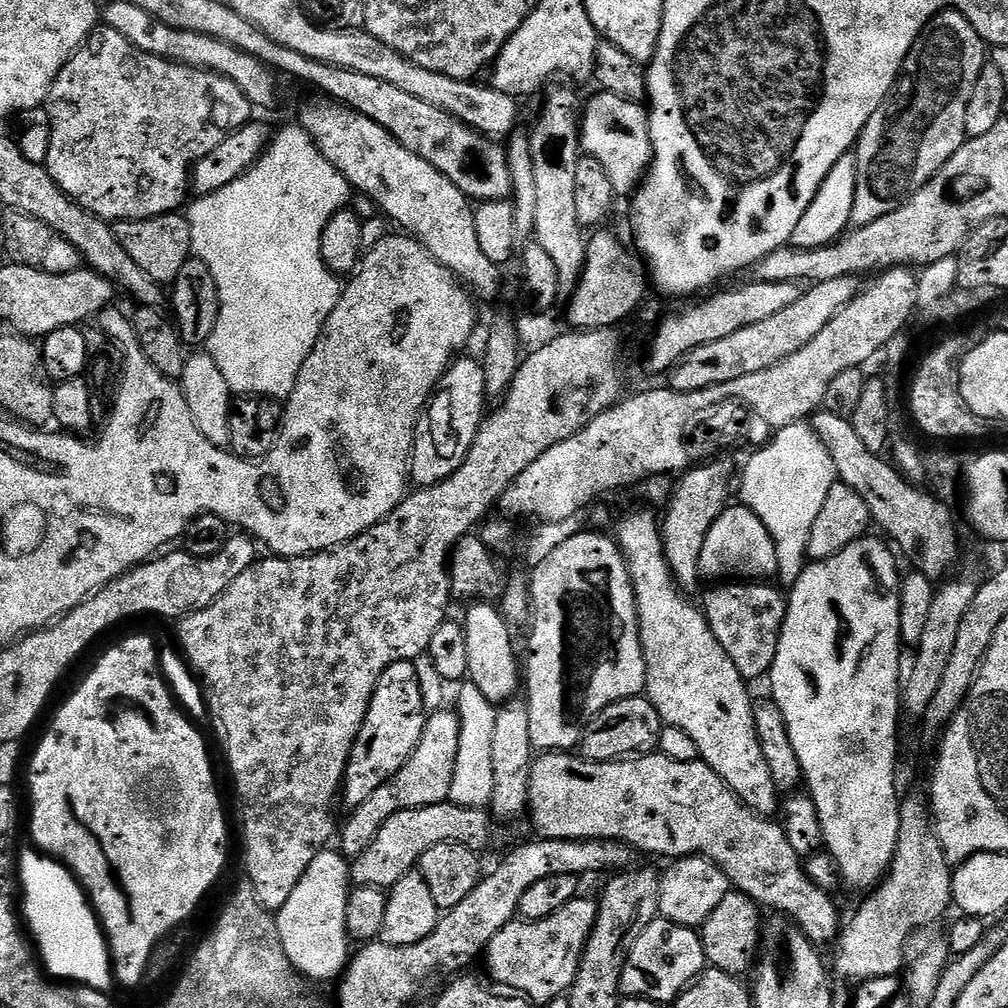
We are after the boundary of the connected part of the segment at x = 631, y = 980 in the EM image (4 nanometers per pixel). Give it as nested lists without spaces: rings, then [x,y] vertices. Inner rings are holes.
[[[657,918],[642,930],[630,958],[626,958],[626,970],[622,970],[621,997],[646,998],[662,1006],[675,1005],[676,1000],[700,977],[706,967],[704,947],[700,932],[663,918]]]

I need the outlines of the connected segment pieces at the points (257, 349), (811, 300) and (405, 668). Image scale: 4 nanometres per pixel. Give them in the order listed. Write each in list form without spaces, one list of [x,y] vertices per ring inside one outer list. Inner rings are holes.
[[[293,126],[293,128],[282,129],[277,136],[275,133],[271,137],[268,147],[265,148],[264,155],[244,175],[234,182],[230,182],[230,186],[222,186],[222,190],[218,190],[214,194],[191,201],[192,209],[190,209],[190,204],[186,215],[190,222],[192,256],[206,262],[206,266],[210,266],[210,274],[214,274],[214,286],[218,286],[218,298],[220,299],[218,322],[210,334],[206,351],[214,358],[214,362],[218,362],[218,370],[222,370],[222,378],[226,378],[230,390],[237,397],[287,398],[294,390],[298,374],[302,370],[306,358],[310,358],[310,350],[314,350],[314,346],[326,326],[326,318],[330,318],[334,306],[338,306],[340,301],[342,284],[322,262],[320,239],[326,222],[330,222],[332,215],[347,205],[344,203],[347,202],[348,195],[350,195],[350,189],[346,178],[342,178],[342,174],[338,174],[338,170],[334,170],[334,166],[330,166],[330,162],[326,162],[326,158],[322,158],[322,154],[316,149],[314,142],[306,135],[303,128]]]
[[[854,276],[834,278],[830,282],[811,285],[794,306],[786,306],[778,314],[757,322],[754,326],[746,326],[746,330],[737,330],[735,334],[721,338],[718,342],[710,342],[710,346],[700,346],[690,354],[686,354],[671,369],[670,388],[674,391],[705,390],[706,387],[734,382],[734,378],[742,378],[746,374],[754,374],[758,370],[766,370],[766,366],[774,366],[782,362],[782,358],[790,358],[790,354],[798,354],[806,342],[810,342],[822,330],[834,314],[838,314],[854,299],[858,291],[858,280]]]
[[[410,660],[394,662],[394,666],[387,668],[382,678],[378,678],[362,730],[358,730],[358,738],[352,747],[342,785],[345,809],[362,806],[362,802],[366,802],[366,798],[370,798],[378,786],[390,782],[390,778],[394,778],[394,774],[406,766],[410,754],[414,754],[418,746],[418,738],[422,738],[425,719],[426,709],[422,702],[422,689],[418,686],[415,663]]]

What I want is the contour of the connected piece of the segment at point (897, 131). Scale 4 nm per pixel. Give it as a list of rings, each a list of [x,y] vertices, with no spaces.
[[[960,11],[940,12],[927,24],[904,59],[896,84],[856,141],[853,229],[901,208],[954,158],[966,139],[966,105],[985,63],[984,39]]]

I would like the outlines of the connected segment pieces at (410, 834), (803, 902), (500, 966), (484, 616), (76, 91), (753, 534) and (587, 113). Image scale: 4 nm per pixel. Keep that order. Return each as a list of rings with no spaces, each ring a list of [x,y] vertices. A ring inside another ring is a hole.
[[[451,802],[400,810],[394,818],[382,822],[378,838],[374,838],[364,853],[351,861],[353,885],[385,890],[393,888],[419,865],[426,850],[442,846],[442,842],[454,842],[466,846],[466,850],[484,854],[492,844],[492,824],[493,817],[485,809],[463,808]]]
[[[546,752],[537,755],[532,761],[527,815],[529,817],[532,816],[532,828],[536,831],[533,833],[541,840],[616,840],[619,844],[628,845],[629,848],[637,853],[649,852],[652,856],[672,856],[671,858],[705,856],[710,862],[714,862],[714,866],[718,866],[722,870],[722,874],[726,874],[729,885],[735,891],[751,898],[761,909],[767,910],[767,908],[772,908],[768,910],[793,920],[802,930],[802,934],[806,934],[806,938],[811,940],[813,944],[825,946],[824,944],[830,943],[829,945],[831,945],[841,931],[842,920],[840,924],[840,912],[836,909],[835,902],[831,900],[830,897],[832,896],[825,889],[819,888],[809,878],[801,856],[794,850],[794,846],[790,846],[790,838],[786,838],[783,827],[777,821],[775,824],[775,819],[762,817],[744,805],[738,798],[738,794],[734,794],[734,790],[730,790],[730,786],[726,786],[724,779],[718,774],[714,774],[711,766],[704,763],[701,759],[694,762],[674,762],[674,758],[666,758],[659,754],[640,754],[635,758],[607,760],[597,764],[596,761],[586,760],[579,754]]]
[[[577,898],[572,900],[558,914],[550,914],[545,920],[521,920],[519,918],[510,921],[488,944],[486,961],[488,960],[488,972],[501,984],[504,990],[511,990],[519,994],[525,1000],[531,1000],[533,1005],[546,1006],[551,1000],[561,999],[572,991],[572,983],[578,974],[580,959],[584,953],[584,947],[588,941],[590,930],[594,930],[596,921],[597,901]]]
[[[476,602],[469,608],[472,609],[462,617],[466,651],[470,658],[467,679],[486,694],[490,703],[503,706],[522,688],[522,664],[516,661],[516,648],[512,645],[513,629],[495,603]]]
[[[97,26],[88,35],[81,48],[66,62],[66,66],[58,74],[58,78],[53,82],[52,88],[48,92],[47,108],[48,117],[46,120],[52,130],[50,154],[46,165],[48,173],[52,175],[54,182],[58,182],[60,189],[70,199],[93,212],[98,218],[109,222],[149,220],[155,216],[179,213],[189,199],[190,177],[198,161],[206,158],[206,154],[210,154],[210,150],[214,150],[214,146],[222,146],[222,142],[229,134],[230,126],[251,117],[248,115],[253,115],[254,112],[252,103],[248,101],[246,94],[242,94],[242,90],[230,78],[219,76],[217,72],[191,68],[185,64],[176,64],[173,60],[163,60],[154,54],[146,54],[142,50],[138,50],[138,46],[126,42],[126,38],[122,38],[122,34],[118,34],[118,30],[107,26]]]
[[[743,506],[725,508],[706,534],[706,546],[702,546],[700,555],[701,577],[709,576],[712,582],[768,582],[779,570],[776,547],[760,519]]]
[[[597,91],[592,101],[582,108],[580,122],[580,146],[585,156],[592,156],[602,162],[602,170],[606,170],[610,178],[610,186],[614,186],[617,197],[631,197],[641,187],[642,181],[652,167],[652,139],[648,129],[648,112],[643,103],[635,104],[626,98],[618,98],[618,94]]]

